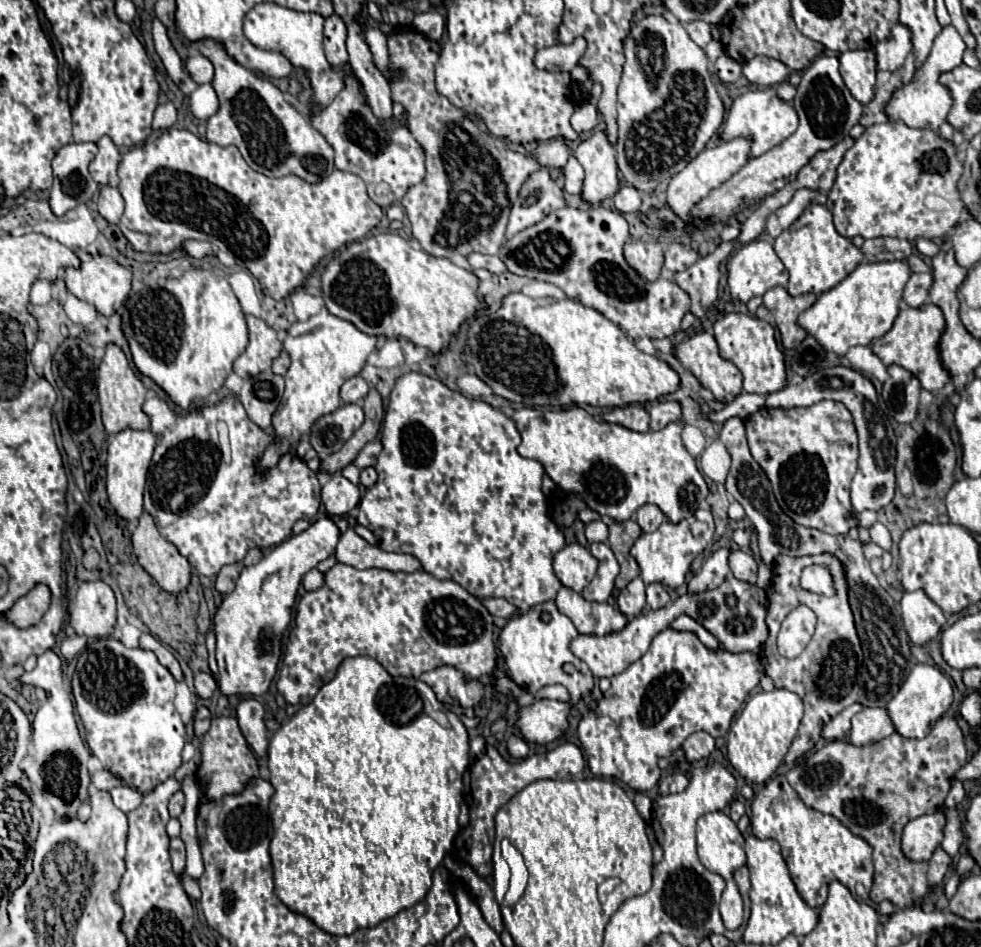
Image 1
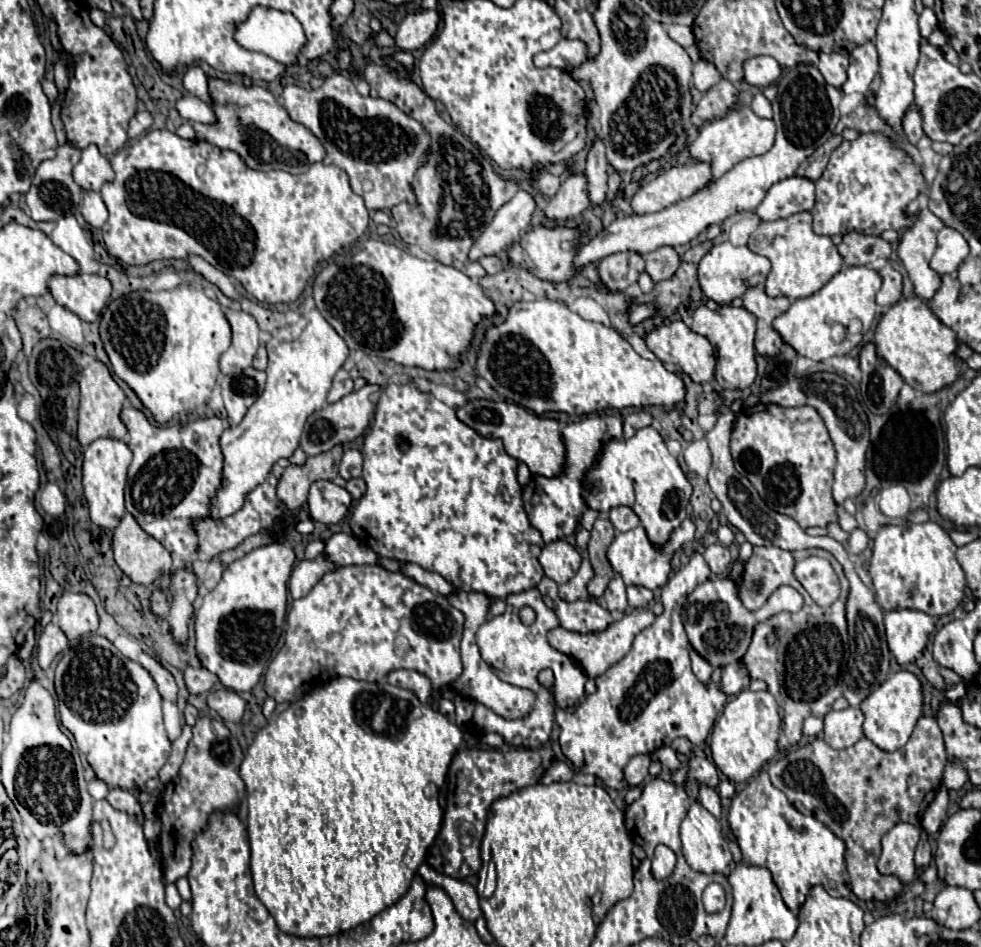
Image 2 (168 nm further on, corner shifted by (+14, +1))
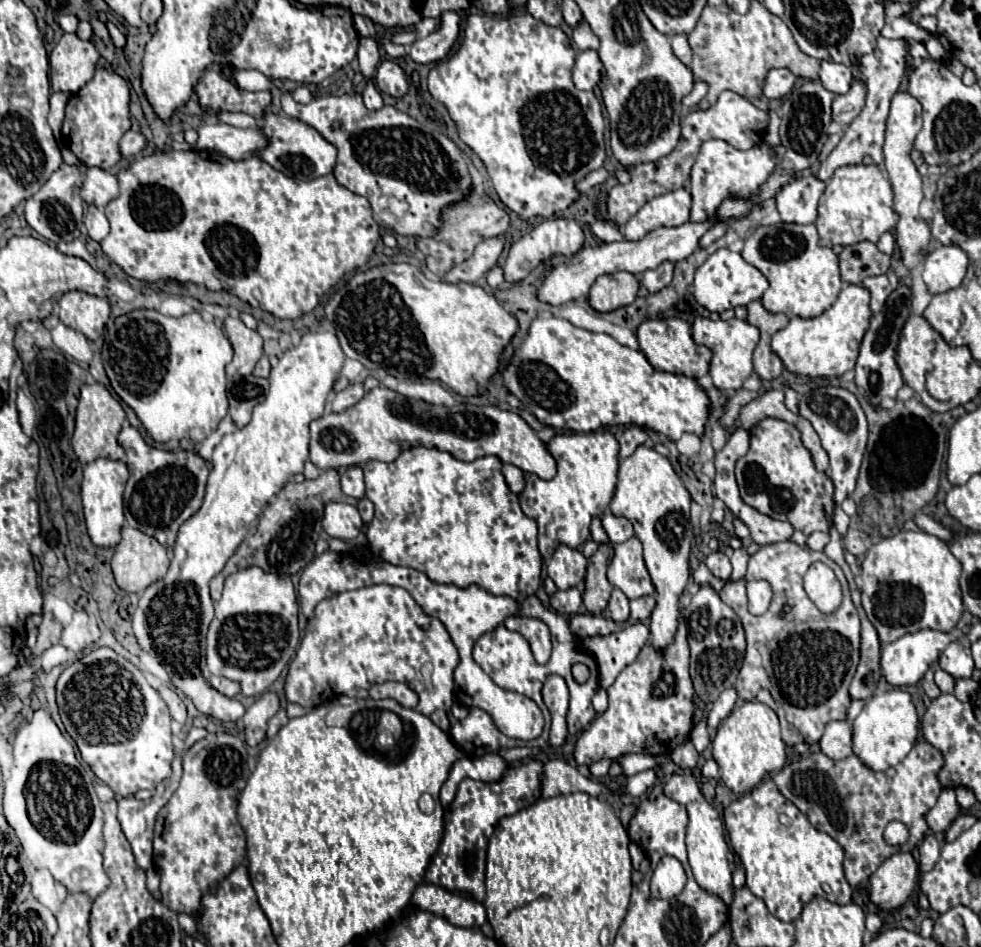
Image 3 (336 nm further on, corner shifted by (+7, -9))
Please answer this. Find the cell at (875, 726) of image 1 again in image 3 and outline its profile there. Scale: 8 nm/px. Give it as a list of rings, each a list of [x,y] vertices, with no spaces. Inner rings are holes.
[[[829,721],[819,741],[819,747],[829,759],[845,759],[853,755],[851,725],[847,721]]]

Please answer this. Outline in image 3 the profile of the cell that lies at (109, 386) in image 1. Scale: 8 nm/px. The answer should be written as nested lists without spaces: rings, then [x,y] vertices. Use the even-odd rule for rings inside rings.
[[[101,383],[83,385],[77,413],[75,413],[75,433],[71,439],[71,447],[73,447],[79,463],[85,465],[85,463],[91,463],[99,457],[125,461],[123,447],[117,443],[117,433],[121,431],[123,421],[125,421],[125,411],[121,409],[119,401],[115,401],[111,397],[111,393]]]

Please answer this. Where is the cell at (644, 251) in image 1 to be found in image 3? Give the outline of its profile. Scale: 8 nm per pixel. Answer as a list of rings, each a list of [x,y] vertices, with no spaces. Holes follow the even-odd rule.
[[[615,273],[597,277],[589,291],[589,305],[599,313],[609,313],[631,305],[637,297],[639,281],[631,273]]]

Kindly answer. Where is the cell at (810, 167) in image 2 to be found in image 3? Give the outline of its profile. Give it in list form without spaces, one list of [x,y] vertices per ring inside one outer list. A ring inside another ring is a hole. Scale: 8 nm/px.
[[[879,37],[877,45],[875,45],[875,51],[861,59],[859,69],[861,69],[861,75],[865,77],[865,83],[867,83],[865,107],[851,121],[851,125],[847,127],[847,131],[841,137],[839,145],[821,163],[821,167],[817,171],[817,177],[821,181],[829,181],[833,177],[835,169],[839,169],[843,165],[861,163],[861,159],[865,155],[869,155],[877,165],[883,165],[883,141],[885,141],[885,121],[887,121],[887,113],[889,113],[889,99],[897,93],[899,83],[901,83],[901,79],[905,75],[907,45],[909,45],[909,39],[885,39],[885,37]]]

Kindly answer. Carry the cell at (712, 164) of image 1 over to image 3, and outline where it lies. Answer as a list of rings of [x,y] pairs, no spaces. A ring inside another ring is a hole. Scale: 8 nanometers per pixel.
[[[685,189],[665,193],[643,205],[625,225],[623,235],[627,241],[639,241],[649,231],[659,227],[677,227],[689,221],[691,195]]]

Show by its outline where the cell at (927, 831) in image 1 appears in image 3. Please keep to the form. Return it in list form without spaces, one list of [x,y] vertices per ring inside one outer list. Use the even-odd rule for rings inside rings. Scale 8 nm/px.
[[[897,853],[883,861],[867,881],[869,901],[883,911],[901,907],[919,881],[919,867],[911,853]]]

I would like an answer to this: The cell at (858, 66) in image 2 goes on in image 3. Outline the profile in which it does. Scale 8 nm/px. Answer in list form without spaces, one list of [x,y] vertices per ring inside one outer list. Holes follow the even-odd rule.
[[[859,77],[849,93],[845,95],[837,95],[833,99],[833,105],[831,105],[831,119],[835,123],[841,123],[841,125],[849,125],[857,115],[859,115],[859,109],[863,109],[863,97],[867,95],[867,87],[865,87],[865,81]]]

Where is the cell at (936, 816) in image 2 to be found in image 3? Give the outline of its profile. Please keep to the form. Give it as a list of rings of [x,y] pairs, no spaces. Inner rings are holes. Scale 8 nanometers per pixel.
[[[943,789],[935,807],[931,807],[925,813],[927,825],[933,833],[943,833],[949,829],[949,825],[953,823],[953,819],[961,813],[957,801],[955,801],[955,791],[953,789]]]

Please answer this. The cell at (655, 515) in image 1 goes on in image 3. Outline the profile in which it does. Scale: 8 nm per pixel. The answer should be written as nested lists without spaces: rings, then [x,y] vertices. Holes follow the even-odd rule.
[[[605,511],[605,515],[601,517],[601,525],[609,535],[611,543],[623,543],[635,535],[633,525],[625,517],[615,517],[611,511]]]

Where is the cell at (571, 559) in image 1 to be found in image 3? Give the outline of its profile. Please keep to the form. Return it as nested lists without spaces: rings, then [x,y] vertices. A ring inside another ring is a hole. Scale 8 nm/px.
[[[559,545],[547,565],[547,575],[555,581],[559,589],[575,587],[583,581],[587,569],[587,559],[581,551],[567,545]]]

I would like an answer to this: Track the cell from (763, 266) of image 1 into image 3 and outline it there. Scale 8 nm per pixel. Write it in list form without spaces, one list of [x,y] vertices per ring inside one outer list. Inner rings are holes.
[[[717,249],[695,273],[693,281],[693,295],[699,305],[703,305],[707,311],[721,313],[725,309],[733,309],[737,305],[747,305],[751,301],[759,301],[761,295],[767,289],[767,279],[755,269],[753,265],[747,265],[739,253],[733,253],[729,249]]]

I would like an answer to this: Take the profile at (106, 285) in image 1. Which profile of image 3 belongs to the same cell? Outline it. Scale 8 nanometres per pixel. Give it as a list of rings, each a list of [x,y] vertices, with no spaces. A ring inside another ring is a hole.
[[[69,291],[59,301],[59,319],[73,331],[83,333],[87,339],[95,341],[109,319],[111,307],[103,297],[95,297],[83,291]]]

